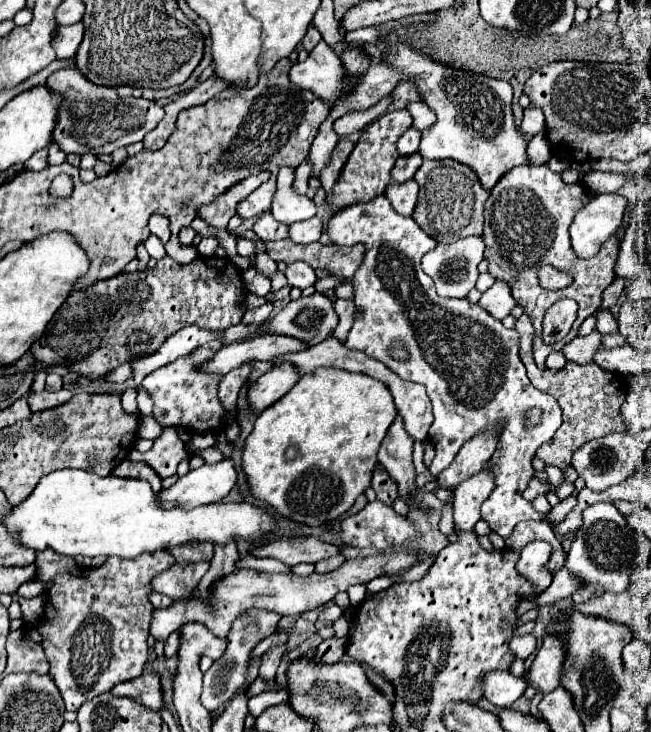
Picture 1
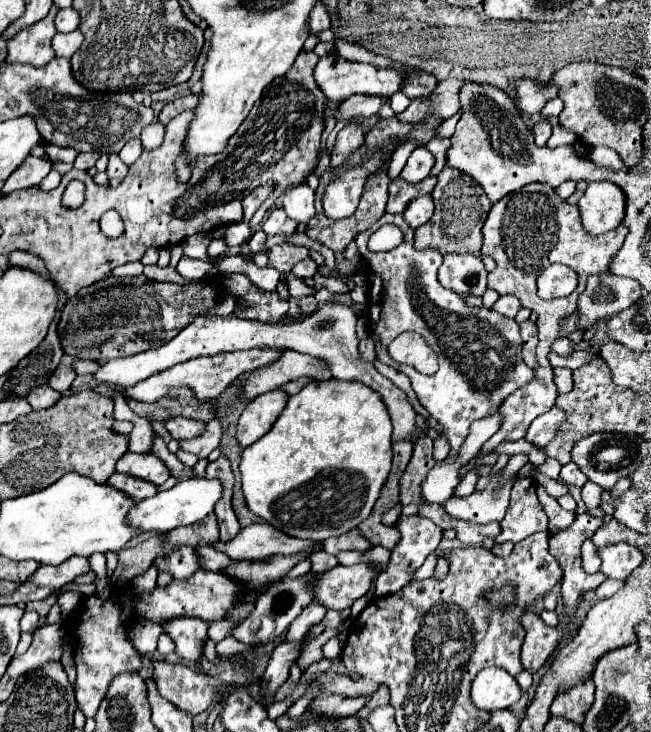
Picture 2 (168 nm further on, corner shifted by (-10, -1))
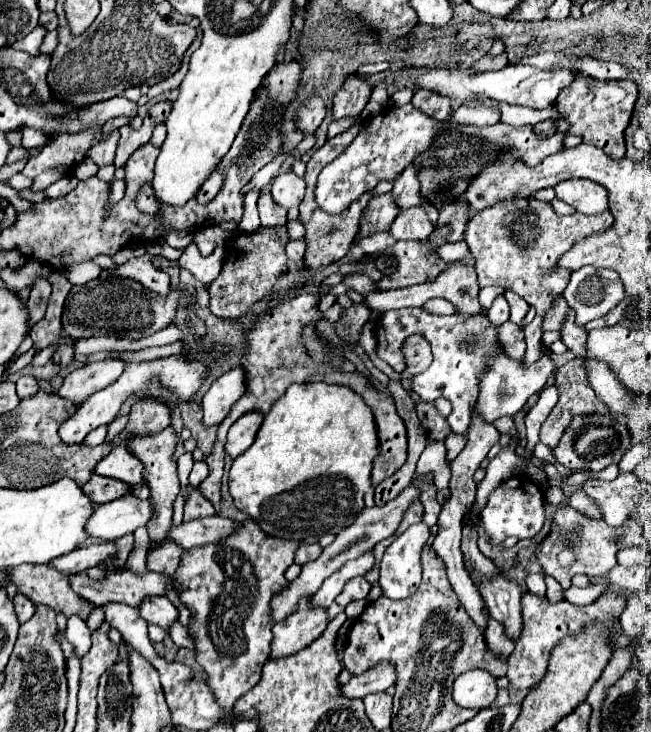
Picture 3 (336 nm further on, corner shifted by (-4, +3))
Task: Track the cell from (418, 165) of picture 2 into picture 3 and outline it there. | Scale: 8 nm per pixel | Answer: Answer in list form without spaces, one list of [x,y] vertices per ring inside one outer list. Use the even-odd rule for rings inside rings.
[[[414,165],[406,167],[402,171],[402,175],[394,181],[394,187],[392,187],[392,197],[396,199],[396,207],[400,207],[400,211],[408,209],[408,207],[416,207],[420,205],[420,195],[418,195],[418,171]]]

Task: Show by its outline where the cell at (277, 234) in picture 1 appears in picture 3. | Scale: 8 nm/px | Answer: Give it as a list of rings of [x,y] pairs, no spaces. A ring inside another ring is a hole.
[[[268,191],[260,193],[258,199],[258,211],[260,211],[260,221],[264,227],[276,227],[276,225],[286,225],[286,209],[274,203],[272,195]]]

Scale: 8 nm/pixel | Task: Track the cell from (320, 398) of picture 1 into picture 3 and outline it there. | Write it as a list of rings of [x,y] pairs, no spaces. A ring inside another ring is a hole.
[[[302,383],[288,387],[266,417],[262,413],[242,415],[228,431],[226,453],[234,459],[230,467],[230,495],[234,505],[250,515],[266,535],[302,541],[324,533],[336,535],[360,515],[364,493],[372,487],[370,471],[378,453],[378,435],[374,415],[358,393],[342,385]]]

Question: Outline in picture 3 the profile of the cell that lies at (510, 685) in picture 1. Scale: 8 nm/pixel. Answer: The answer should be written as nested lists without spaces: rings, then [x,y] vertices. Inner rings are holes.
[[[474,669],[468,673],[458,675],[452,685],[452,699],[460,707],[470,709],[486,709],[496,701],[496,677],[492,677],[488,671]]]

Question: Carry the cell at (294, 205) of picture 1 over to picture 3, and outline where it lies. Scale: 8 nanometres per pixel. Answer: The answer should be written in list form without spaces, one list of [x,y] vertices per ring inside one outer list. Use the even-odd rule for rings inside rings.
[[[288,171],[288,173],[280,173],[272,179],[270,193],[278,205],[282,205],[284,209],[290,209],[290,207],[300,205],[300,201],[304,199],[304,189],[306,189],[304,179],[294,175],[292,171]]]

